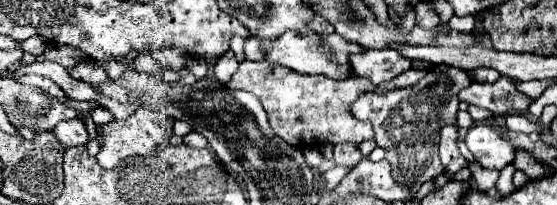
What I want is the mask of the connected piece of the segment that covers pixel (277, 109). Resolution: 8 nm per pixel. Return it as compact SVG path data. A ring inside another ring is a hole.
M241 62L239 70L233 74L229 86L239 90L253 92L259 102L263 104L269 124L285 142L291 146L323 146L323 144L339 144L339 142L365 142L373 138L373 126L371 122L355 120L349 112L351 102L355 102L361 94L373 92L373 94L387 94L389 90L407 88L413 86L419 78L423 78L423 70L407 70L407 74L401 74L399 78L385 82L385 84L371 84L367 78L351 76L343 82L331 80L327 76L307 76L293 70L287 70L285 66L271 64L271 62Z

